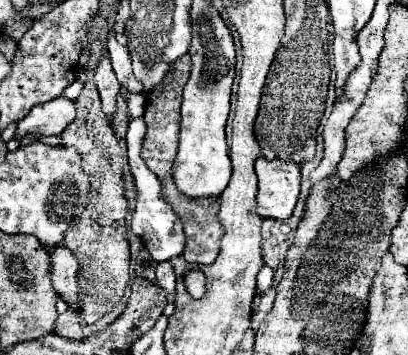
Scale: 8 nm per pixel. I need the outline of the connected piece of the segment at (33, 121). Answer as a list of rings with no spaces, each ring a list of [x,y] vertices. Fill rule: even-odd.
[[[64,96],[32,108],[32,112],[18,122],[16,138],[26,134],[62,134],[76,120],[76,104]]]

